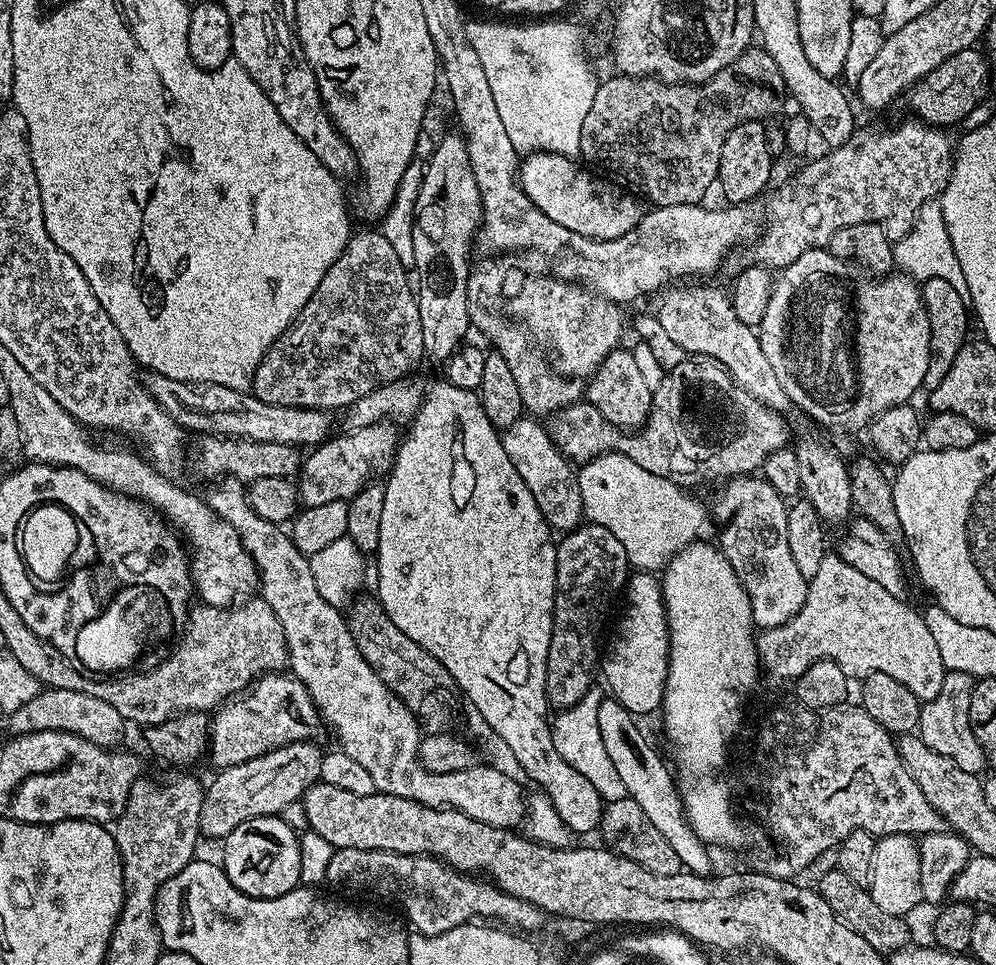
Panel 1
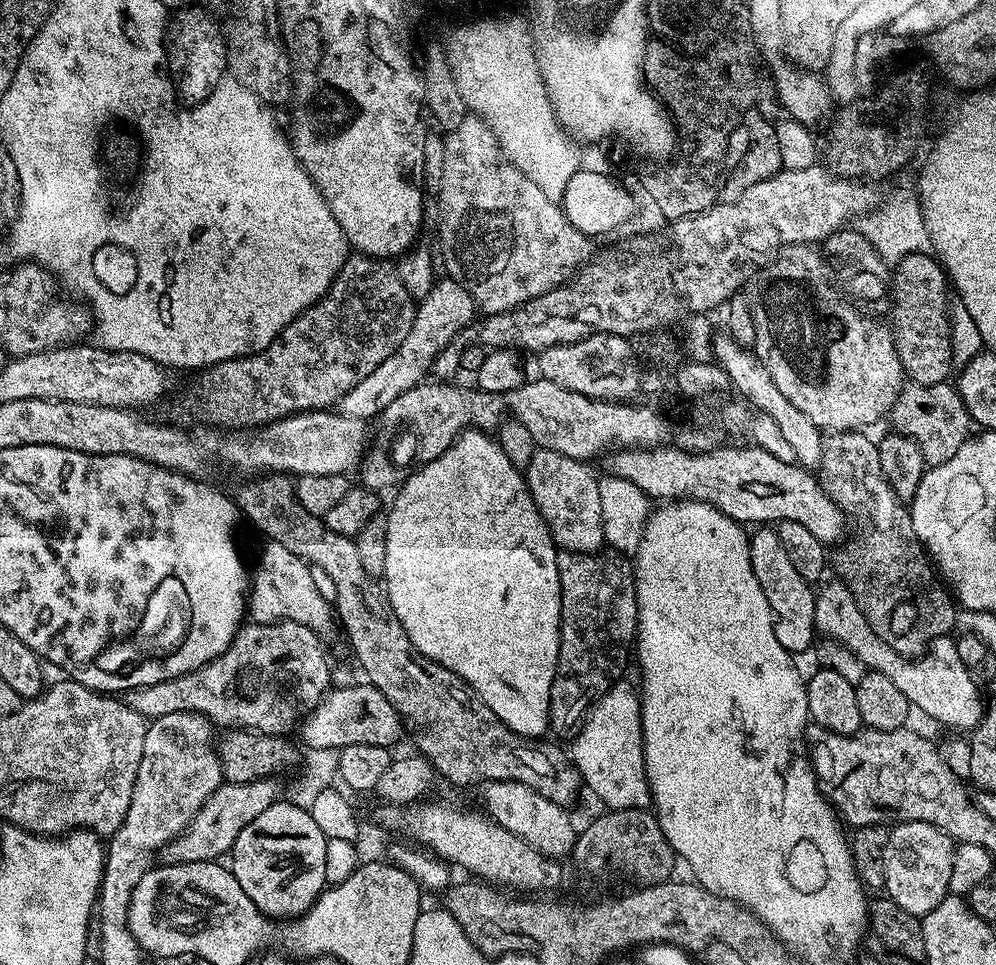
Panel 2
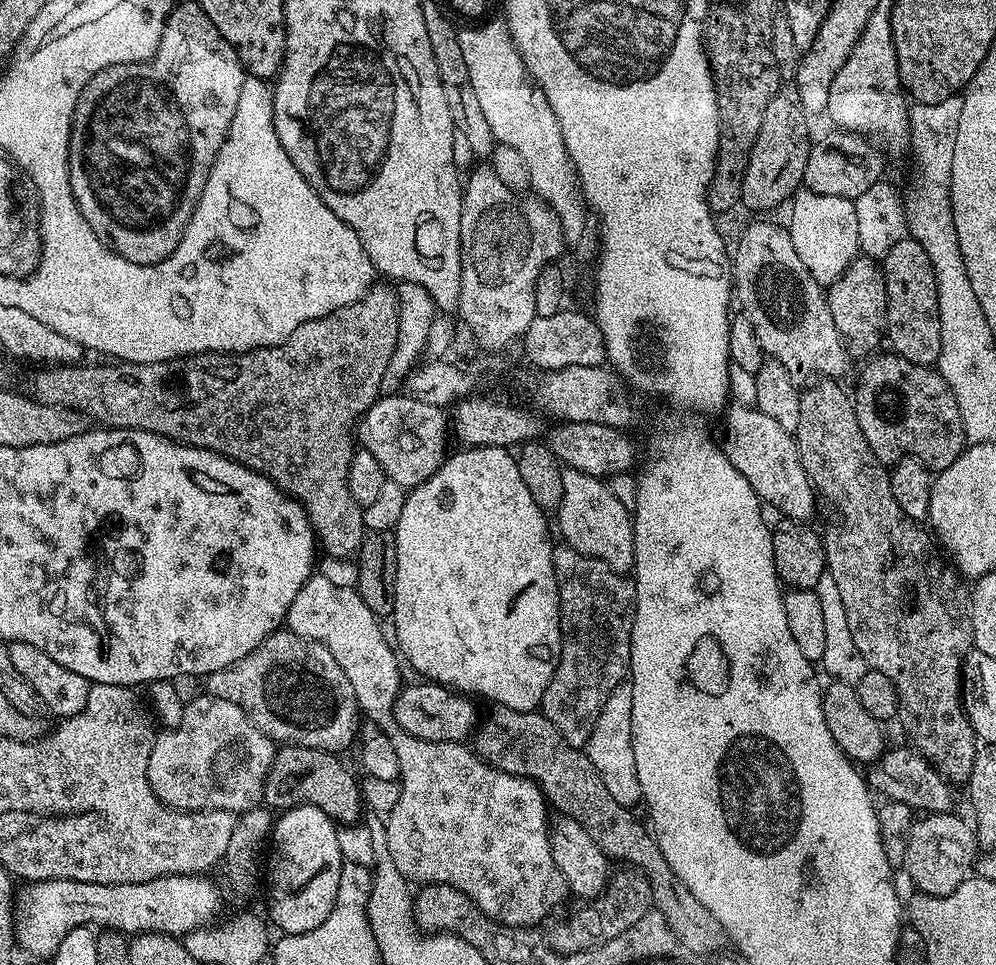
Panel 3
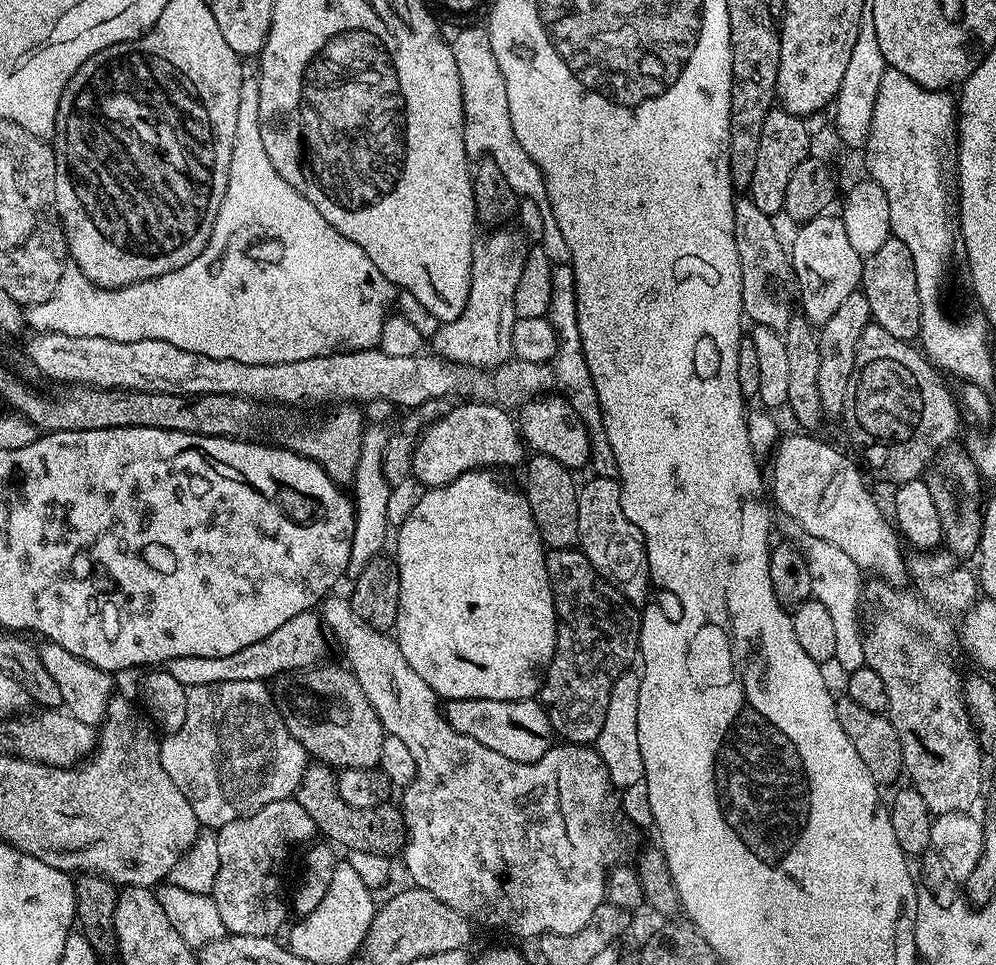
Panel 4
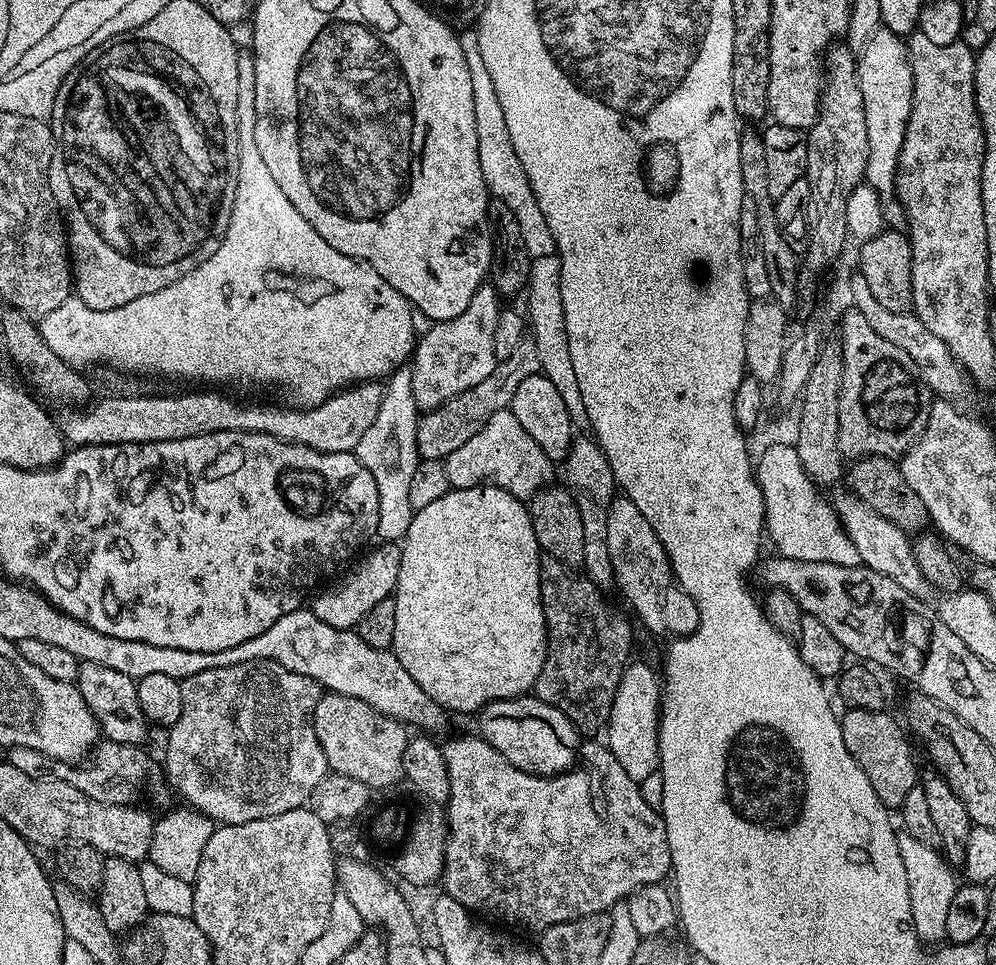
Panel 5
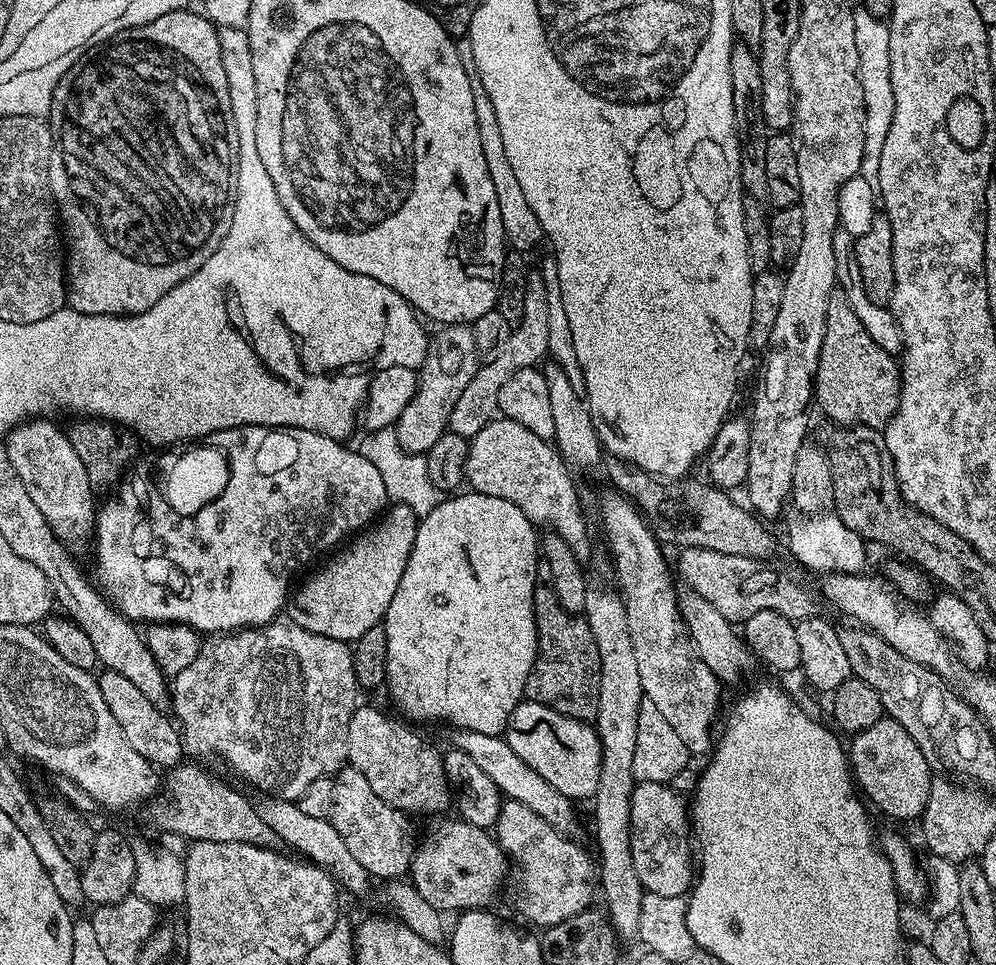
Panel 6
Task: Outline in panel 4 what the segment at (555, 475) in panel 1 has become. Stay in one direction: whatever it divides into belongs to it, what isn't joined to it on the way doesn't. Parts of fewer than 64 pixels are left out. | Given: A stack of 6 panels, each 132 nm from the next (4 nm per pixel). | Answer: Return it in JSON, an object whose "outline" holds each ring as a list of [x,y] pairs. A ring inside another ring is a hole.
{"outline":[[[592,476],[591,478],[588,478],[588,481],[586,481],[585,484],[583,481],[579,493],[579,551],[583,552],[584,557],[590,562],[590,566],[594,566],[594,570],[598,570],[598,574],[602,578],[606,578],[610,582],[610,586],[614,586],[614,590],[618,590],[618,594],[622,594],[624,599],[630,601],[633,606],[643,605],[645,603],[643,600],[648,596],[648,588],[650,589],[648,559],[646,558],[646,550],[644,549],[644,535],[638,530],[638,526],[634,526],[634,522],[630,522],[630,518],[626,518],[626,514],[622,510],[622,498],[620,497],[619,483],[610,478]]]}

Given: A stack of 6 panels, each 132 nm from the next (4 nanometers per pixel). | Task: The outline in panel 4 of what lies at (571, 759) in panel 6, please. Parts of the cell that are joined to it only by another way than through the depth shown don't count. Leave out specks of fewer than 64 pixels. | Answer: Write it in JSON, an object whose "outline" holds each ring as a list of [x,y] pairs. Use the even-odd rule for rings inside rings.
{"outline":[[[539,699],[530,700],[450,700],[443,705],[442,711],[448,724],[458,730],[458,734],[466,734],[474,738],[474,742],[482,742],[482,746],[490,746],[490,750],[498,750],[502,758],[510,758],[514,762],[538,762],[554,746],[554,733],[550,726],[550,718]]]}

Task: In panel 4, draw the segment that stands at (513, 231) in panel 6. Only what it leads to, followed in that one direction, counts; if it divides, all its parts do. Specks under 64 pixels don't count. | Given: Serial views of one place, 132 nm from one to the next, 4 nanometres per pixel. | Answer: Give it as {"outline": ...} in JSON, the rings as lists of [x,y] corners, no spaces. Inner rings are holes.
{"outline":[[[487,27],[464,28],[456,37],[451,37],[454,62],[458,66],[458,78],[462,82],[462,110],[464,111],[464,141],[469,153],[483,154],[502,170],[510,190],[516,192],[521,201],[529,200],[536,207],[536,216],[540,219],[540,238],[538,244],[545,248],[553,265],[570,261],[570,246],[566,246],[566,237],[558,230],[550,202],[546,194],[546,182],[542,170],[522,150],[522,142],[514,138],[514,126],[510,126],[510,106],[506,102],[506,82],[502,82],[502,70],[494,62],[494,50],[490,46]]]}

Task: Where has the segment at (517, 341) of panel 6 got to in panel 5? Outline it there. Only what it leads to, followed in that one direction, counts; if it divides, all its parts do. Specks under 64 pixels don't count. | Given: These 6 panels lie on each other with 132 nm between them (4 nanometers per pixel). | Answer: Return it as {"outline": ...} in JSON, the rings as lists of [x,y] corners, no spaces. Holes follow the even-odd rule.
{"outline":[[[526,338],[518,344],[508,358],[497,361],[489,377],[482,379],[470,390],[455,395],[442,405],[425,411],[418,419],[417,448],[419,457],[425,460],[443,460],[454,450],[472,438],[481,425],[489,420],[498,410],[511,407],[514,393],[525,378],[530,378],[540,372],[541,363],[538,360],[536,343]]]}

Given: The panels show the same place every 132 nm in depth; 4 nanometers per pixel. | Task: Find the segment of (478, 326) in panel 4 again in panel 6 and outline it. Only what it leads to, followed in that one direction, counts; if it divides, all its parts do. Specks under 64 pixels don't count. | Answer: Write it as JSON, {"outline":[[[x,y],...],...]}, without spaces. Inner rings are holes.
{"outline":[[[466,324],[443,325],[428,341],[426,358],[418,372],[418,387],[414,398],[396,419],[394,431],[402,450],[409,453],[426,454],[449,431],[451,411],[461,397],[475,372],[482,365],[474,346],[474,334]]]}

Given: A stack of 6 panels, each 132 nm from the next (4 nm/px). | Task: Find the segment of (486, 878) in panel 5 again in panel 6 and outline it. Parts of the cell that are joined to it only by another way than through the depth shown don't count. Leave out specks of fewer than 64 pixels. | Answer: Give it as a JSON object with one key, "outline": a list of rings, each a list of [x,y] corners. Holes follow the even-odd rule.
{"outline":[[[641,780],[632,791],[630,822],[634,870],[638,870],[638,882],[642,882],[645,893],[653,892],[667,898],[683,897],[694,883],[689,805],[684,805],[683,798],[672,786]],[[505,799],[500,806],[500,817],[494,825],[494,835],[504,855],[520,871],[520,889],[516,892],[516,908],[532,924],[540,924],[541,929],[570,918],[574,914],[585,911],[592,900],[592,891],[598,888],[598,864],[588,852],[583,852],[565,833],[547,824],[530,806],[524,806],[517,800]]]}

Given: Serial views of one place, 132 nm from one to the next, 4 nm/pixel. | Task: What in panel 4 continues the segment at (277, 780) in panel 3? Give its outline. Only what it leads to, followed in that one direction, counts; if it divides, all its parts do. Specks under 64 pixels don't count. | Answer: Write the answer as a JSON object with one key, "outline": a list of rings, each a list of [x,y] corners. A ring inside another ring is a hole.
{"outline":[[[319,762],[309,763],[308,769],[302,774],[302,782],[296,788],[295,799],[302,804],[303,809],[309,814],[315,831],[317,833],[320,831],[324,835],[321,837],[333,845],[339,846],[338,844],[341,844],[342,849],[347,851],[362,851],[367,854],[376,852],[378,855],[384,856],[399,853],[403,849],[404,814],[399,807],[392,802],[382,806],[374,806],[370,810],[361,810],[358,806],[346,806],[346,802],[342,802],[342,794],[338,794],[336,772],[329,765]]]}

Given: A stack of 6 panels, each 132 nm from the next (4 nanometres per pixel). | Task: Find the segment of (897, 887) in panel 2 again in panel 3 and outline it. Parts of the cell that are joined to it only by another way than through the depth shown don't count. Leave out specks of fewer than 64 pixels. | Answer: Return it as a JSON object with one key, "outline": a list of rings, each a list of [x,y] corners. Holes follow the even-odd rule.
{"outline":[[[934,812],[924,814],[913,823],[908,832],[906,854],[902,865],[903,871],[908,871],[908,876],[917,884],[919,891],[926,896],[945,896],[956,889],[960,883],[968,879],[974,868],[974,861],[978,856],[978,845],[973,825],[968,824],[962,817],[952,812]]]}

